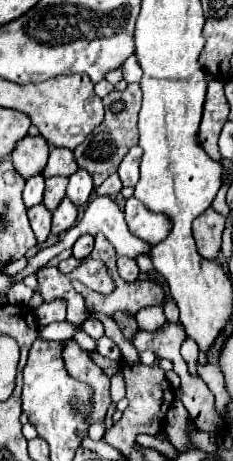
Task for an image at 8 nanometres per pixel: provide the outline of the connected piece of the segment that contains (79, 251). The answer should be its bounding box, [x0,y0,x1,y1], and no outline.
[72,236,94,260]

